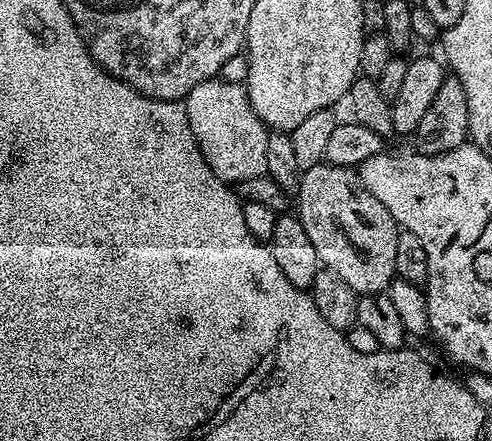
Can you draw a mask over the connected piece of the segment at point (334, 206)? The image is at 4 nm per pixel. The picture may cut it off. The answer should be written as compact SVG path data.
M323 161L307 168L295 191L295 214L301 219L311 244L315 244L315 256L324 269L335 272L359 296L388 291L397 273L395 240L399 227L391 212L367 192L350 167L331 166Z

